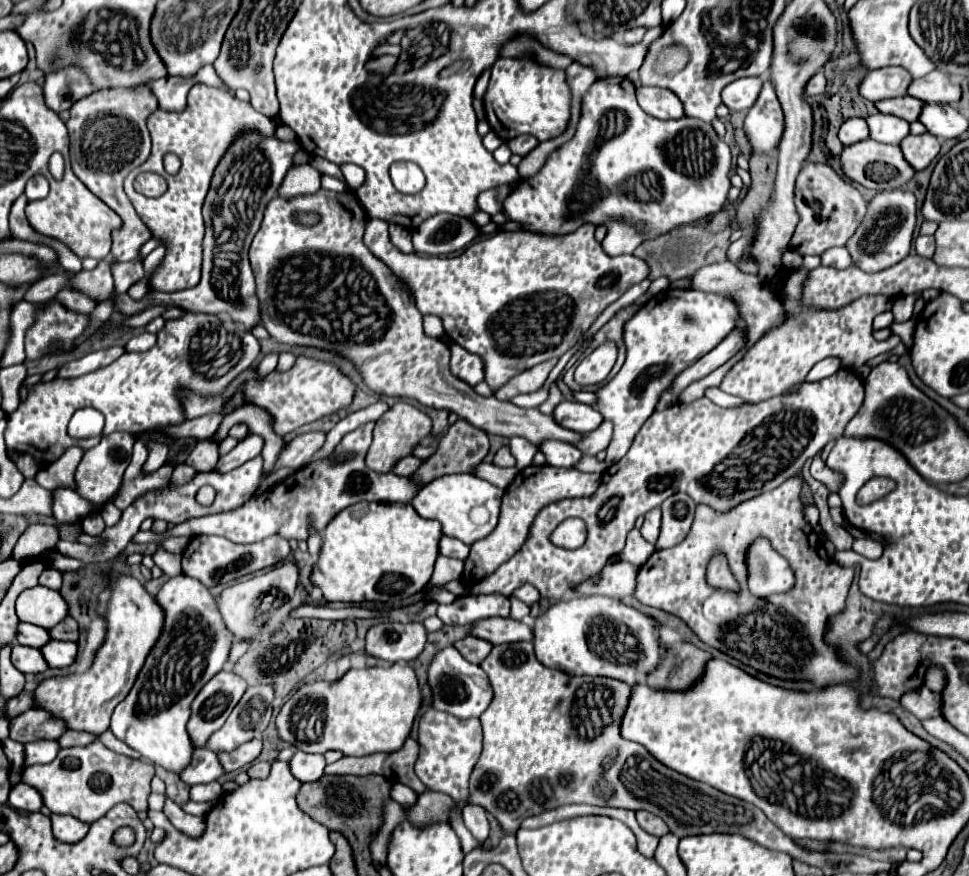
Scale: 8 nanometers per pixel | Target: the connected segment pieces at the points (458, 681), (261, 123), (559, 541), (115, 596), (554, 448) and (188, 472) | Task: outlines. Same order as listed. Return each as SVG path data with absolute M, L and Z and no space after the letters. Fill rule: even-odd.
M451 645L441 649L431 659L429 669L427 669L427 683L433 693L433 709L451 713L461 719L479 717L493 699L493 695L491 695L493 689L489 687L489 679L485 675L485 671L479 665L473 665L467 659L463 659L461 653Z
M202 83L195 85L189 91L187 105L181 113L169 113L169 111L165 111L165 109L161 111L161 107L157 107L149 115L147 129L151 133L153 151L143 165L135 167L127 175L124 181L124 190L127 197L131 199L137 215L141 217L141 221L149 227L151 235L157 241L165 243L165 257L149 279L151 289L173 293L173 291L181 291L181 289L199 285L201 239L203 239L201 231L205 231L203 217L201 217L201 205L203 205L207 189L209 189L209 179L211 179L221 155L225 153L225 147L229 147L229 143L235 139L237 133L241 133L243 129L257 129L263 135L269 135L273 131L273 127L275 127L275 121L253 111L251 103L237 99L229 91L207 87ZM165 153L175 153L175 155L179 155L181 163L189 163L189 165L181 165L177 175L167 175L163 169ZM141 171L153 171L153 173L163 175L169 183L167 193L161 195L159 199L145 199L143 195L139 195L133 189L133 179Z
M567 519L549 535L549 541L563 549L577 549L585 543L585 537L587 537L585 523L581 519Z
M107 575L109 599L105 617L105 641L97 649L93 665L85 673L69 673L41 679L33 689L33 701L37 709L45 709L55 719L61 719L71 731L87 731L99 737L109 729L109 719L117 703L131 691L149 647L153 647L161 633L163 611L157 601L145 591L145 587L131 575Z
M545 439L539 445L539 451L545 455L547 465L553 467L573 467L573 463L577 463L577 459L581 459L581 451L577 451L575 445L565 443L565 441L557 441L557 439Z
M177 463L175 469L173 469L173 479L171 479L171 483L173 483L173 485L183 485L183 483L191 481L191 479L195 477L195 473L197 473L197 471L195 471L191 465Z

